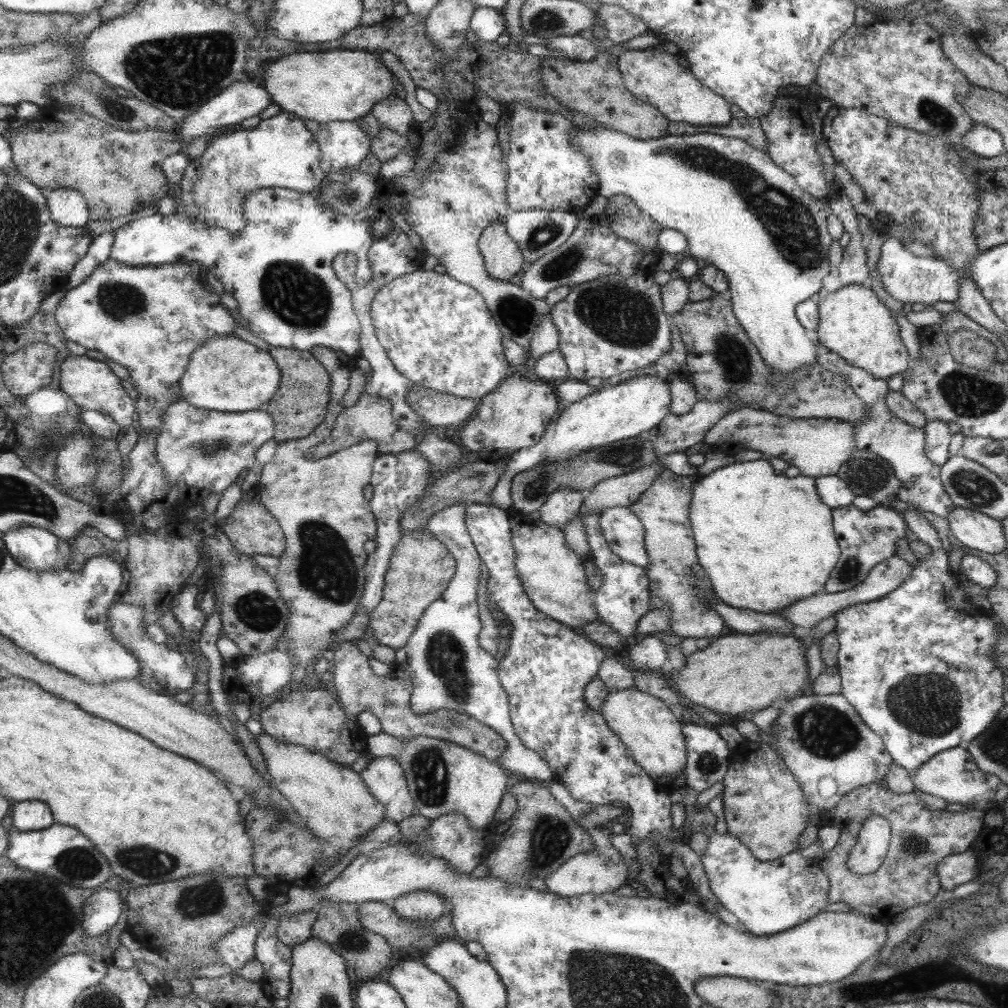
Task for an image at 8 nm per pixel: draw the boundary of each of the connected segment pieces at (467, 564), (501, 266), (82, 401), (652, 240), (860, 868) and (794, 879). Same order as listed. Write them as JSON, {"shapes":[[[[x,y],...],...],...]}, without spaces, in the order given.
{"shapes":[[[[454,504],[433,513],[426,521],[426,527],[451,551],[458,568],[443,597],[427,608],[418,628],[402,648],[408,655],[408,674],[415,682],[411,709],[416,714],[452,709],[471,715],[503,735],[507,746],[498,758],[500,765],[504,765],[510,773],[521,774],[525,780],[547,784],[555,777],[555,773],[547,759],[540,757],[535,750],[530,750],[516,734],[511,721],[510,695],[499,679],[498,660],[480,646],[478,635],[482,626],[476,604],[480,556],[474,550],[475,544],[470,540],[469,530],[466,530],[466,510],[466,504]]],[[[502,218],[483,230],[479,249],[486,259],[488,274],[496,280],[509,281],[526,263],[519,243],[508,234]]],[[[73,355],[61,368],[64,391],[68,392],[81,407],[88,410],[106,410],[121,428],[132,424],[132,416],[137,411],[135,402],[124,388],[122,379],[114,373],[114,369],[108,366],[106,361],[94,360],[86,355]]],[[[615,195],[608,199],[606,216],[612,230],[620,237],[640,245],[640,250],[644,252],[654,250],[661,226],[642,212],[630,197]]],[[[870,815],[863,821],[858,841],[846,862],[848,870],[860,876],[878,871],[885,862],[892,832],[890,823],[880,815]]],[[[716,833],[708,836],[708,845],[700,858],[704,873],[710,883],[710,889],[717,898],[718,904],[732,912],[752,935],[768,937],[772,934],[783,933],[786,930],[796,928],[820,913],[850,913],[854,911],[850,905],[844,902],[828,902],[830,882],[828,876],[822,871],[821,861],[805,858],[801,850],[794,850],[777,860],[764,862],[756,859],[755,854],[736,836],[728,833]]]]}

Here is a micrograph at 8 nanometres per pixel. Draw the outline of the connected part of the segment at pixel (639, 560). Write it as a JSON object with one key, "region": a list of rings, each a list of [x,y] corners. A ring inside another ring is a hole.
{"region":[[[615,506],[600,512],[599,523],[608,546],[626,562],[646,568],[651,564],[646,549],[646,531],[639,515],[627,506]]]}

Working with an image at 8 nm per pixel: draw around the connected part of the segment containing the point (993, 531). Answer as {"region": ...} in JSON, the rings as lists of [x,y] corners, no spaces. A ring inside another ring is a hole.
{"region":[[[954,506],[948,513],[950,537],[968,549],[976,548],[988,554],[1003,553],[1007,542],[1001,521],[977,510]]]}

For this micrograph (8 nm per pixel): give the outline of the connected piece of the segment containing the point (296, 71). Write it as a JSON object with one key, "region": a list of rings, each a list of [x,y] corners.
{"region":[[[362,49],[314,52],[280,56],[266,70],[262,68],[264,88],[272,102],[297,117],[317,123],[346,122],[366,116],[376,102],[395,92],[394,74],[383,64],[379,54]]]}

